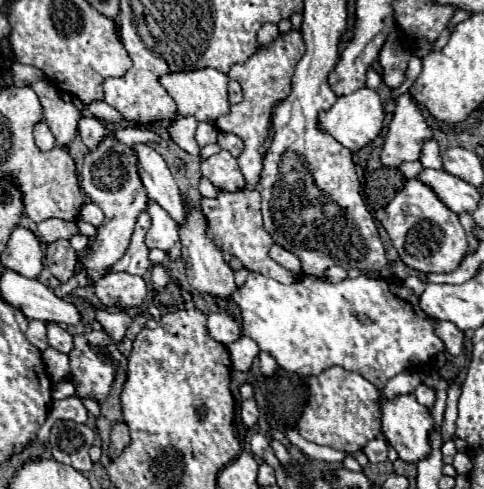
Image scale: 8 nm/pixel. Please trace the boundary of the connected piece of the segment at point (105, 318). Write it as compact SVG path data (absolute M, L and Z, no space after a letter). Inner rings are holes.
M96 310L96 320L104 326L104 330L112 336L114 342L120 342L128 324L130 324L130 318L126 314L118 314L118 312L110 312L110 310Z

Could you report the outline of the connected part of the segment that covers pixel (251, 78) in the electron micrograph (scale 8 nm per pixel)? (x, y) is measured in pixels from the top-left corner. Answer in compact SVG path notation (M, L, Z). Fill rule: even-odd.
M291 30L286 34L280 34L270 48L260 48L252 58L248 58L244 64L236 64L230 68L228 76L234 78L242 90L244 90L244 100L240 104L234 104L226 116L218 120L218 128L222 132L232 132L244 142L244 150L238 158L238 166L244 174L246 180L246 190L256 190L260 170L262 170L262 154L260 146L268 138L270 130L270 116L272 110L278 102L282 102L290 94L290 78L294 74L294 68L298 60L304 54L304 41L302 34L296 30Z

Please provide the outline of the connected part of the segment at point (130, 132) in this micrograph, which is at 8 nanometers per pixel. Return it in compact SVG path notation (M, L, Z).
M134 126L122 128L118 132L112 132L120 142L124 144L152 144L152 142L162 142L162 138L156 132L148 132L148 130L140 130Z

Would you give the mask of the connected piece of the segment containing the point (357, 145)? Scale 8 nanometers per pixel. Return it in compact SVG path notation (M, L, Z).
M364 86L348 96L340 96L330 110L320 114L320 128L330 132L348 150L358 152L366 144L370 144L384 128L384 108L382 108L378 92Z

